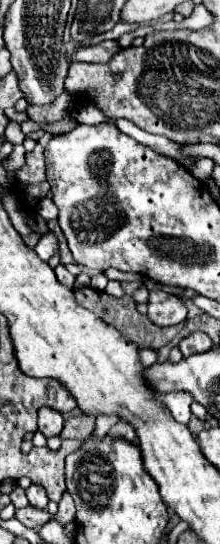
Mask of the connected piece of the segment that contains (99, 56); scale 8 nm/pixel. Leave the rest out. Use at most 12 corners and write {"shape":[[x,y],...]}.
{"shape":[[112,40],[80,46],[72,62],[106,64],[120,46]]}

